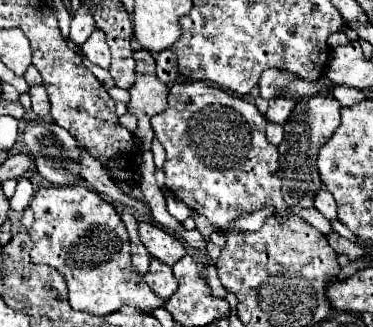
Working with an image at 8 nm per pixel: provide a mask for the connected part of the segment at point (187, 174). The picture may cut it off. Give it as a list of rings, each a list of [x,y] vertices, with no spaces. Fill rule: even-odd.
[[[175,82],[169,88],[167,110],[155,114],[151,126],[167,152],[165,186],[203,214],[217,232],[231,232],[231,222],[261,208],[275,208],[279,220],[291,214],[281,196],[277,148],[265,138],[267,118],[249,100],[205,82]]]

